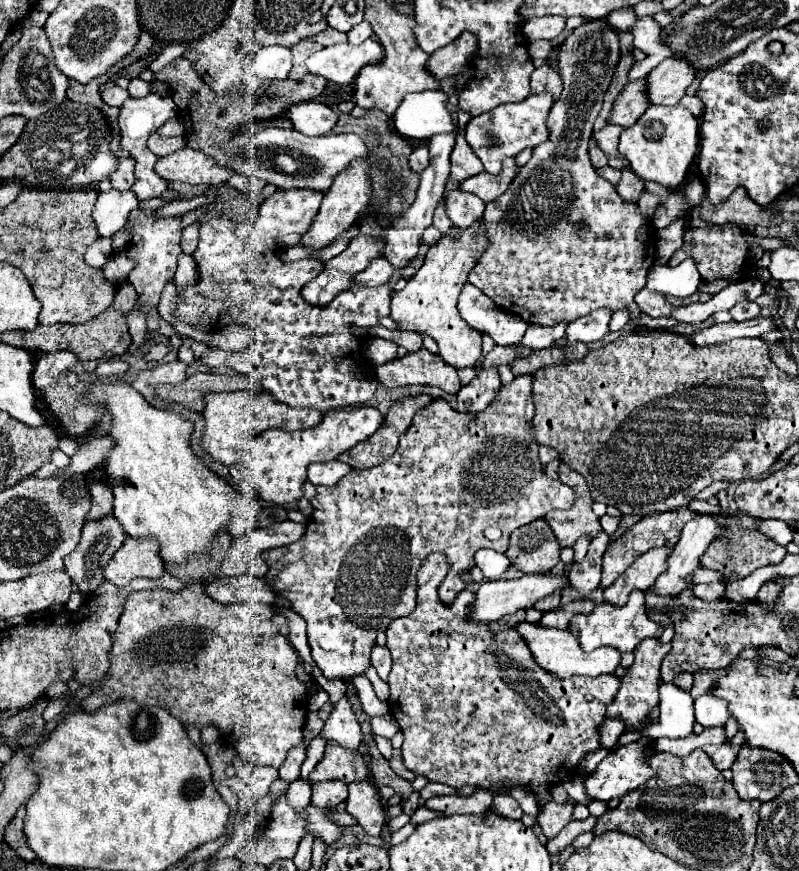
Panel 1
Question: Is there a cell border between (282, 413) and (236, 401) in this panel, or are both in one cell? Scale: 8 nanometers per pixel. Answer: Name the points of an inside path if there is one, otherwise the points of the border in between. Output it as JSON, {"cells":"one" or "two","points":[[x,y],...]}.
{"cells":"one","points":[[270,409]]}

